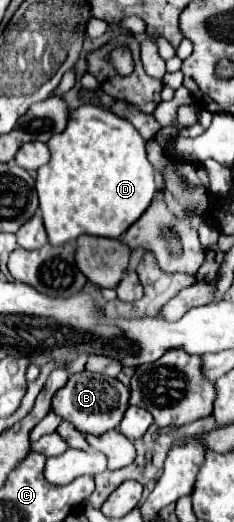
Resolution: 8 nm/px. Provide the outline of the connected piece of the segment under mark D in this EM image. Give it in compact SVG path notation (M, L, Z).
M80 105L78 109L74 109L70 113L68 127L62 133L52 135L48 149L52 153L52 159L38 169L36 191L44 227L52 245L64 245L84 233L118 239L124 229L128 229L154 199L156 177L150 161L146 159L146 141L126 119L106 109L100 109L96 105Z

